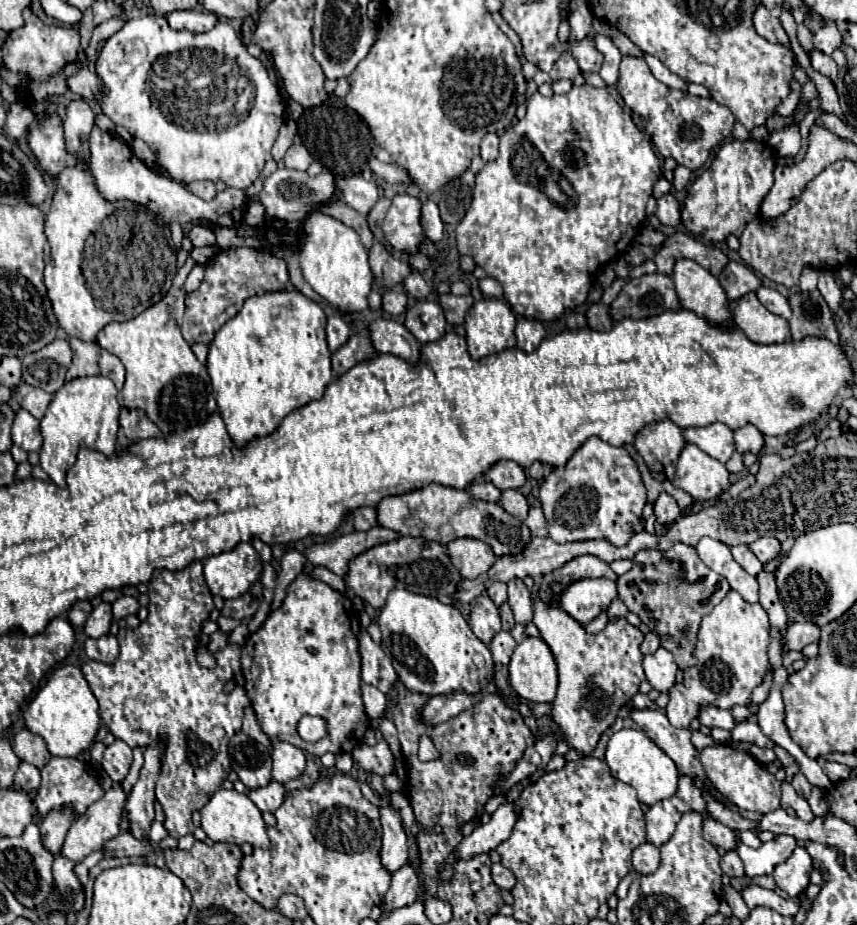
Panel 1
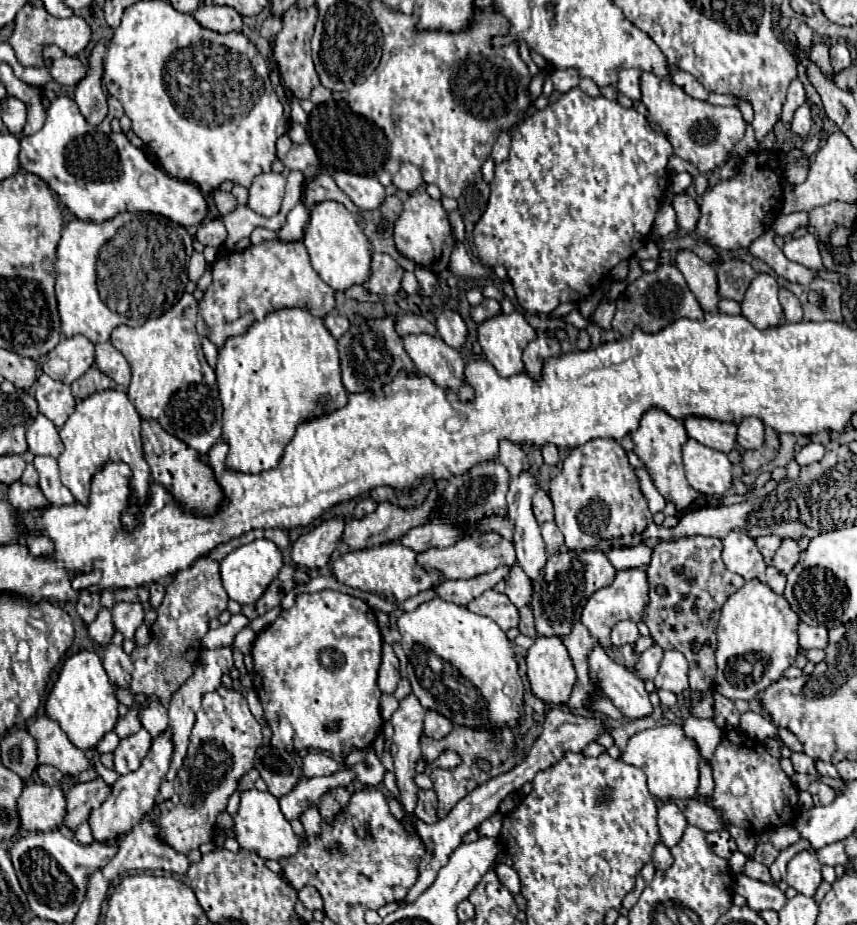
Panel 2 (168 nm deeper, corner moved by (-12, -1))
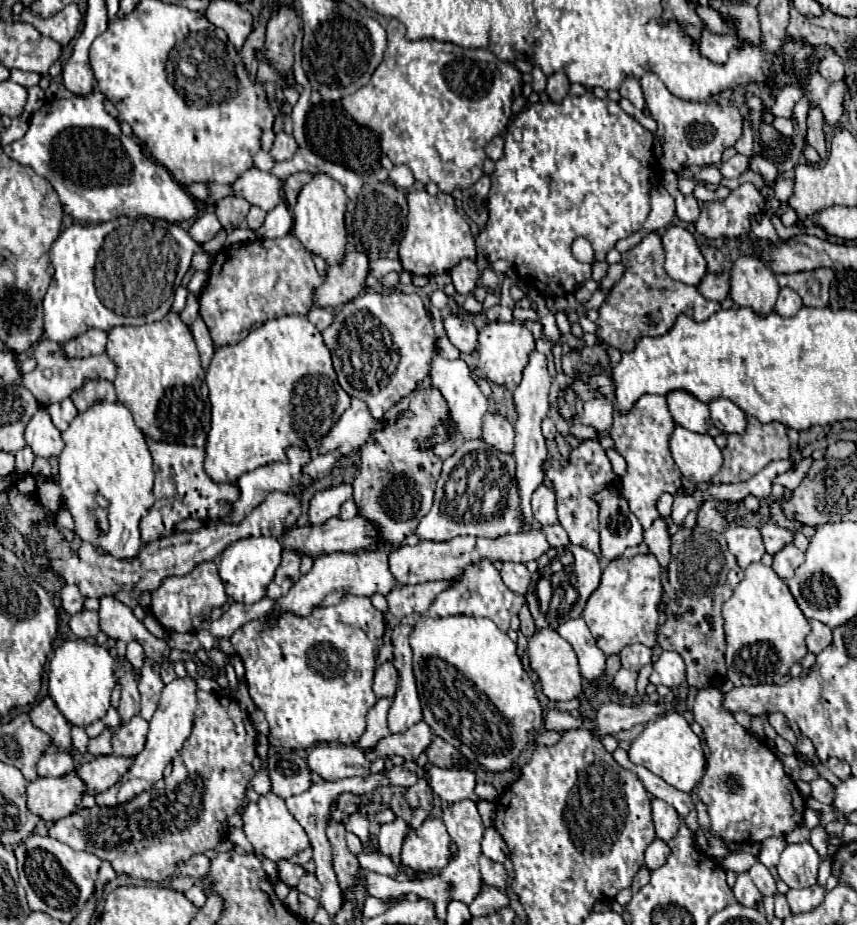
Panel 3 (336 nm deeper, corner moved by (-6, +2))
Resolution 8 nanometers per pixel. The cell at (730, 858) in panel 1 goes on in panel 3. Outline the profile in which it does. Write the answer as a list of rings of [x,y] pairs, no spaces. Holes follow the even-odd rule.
[[[755,863],[751,869],[749,869],[749,875],[753,879],[753,883],[757,885],[757,889],[761,891],[761,895],[775,895],[777,893],[777,887],[775,887],[775,879],[771,877],[769,869],[761,863]]]

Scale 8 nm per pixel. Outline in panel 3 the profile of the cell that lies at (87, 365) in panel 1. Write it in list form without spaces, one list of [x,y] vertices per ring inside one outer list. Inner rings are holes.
[[[87,381],[85,387],[83,387],[83,391],[81,391],[81,395],[83,395],[85,403],[87,403],[87,405],[77,405],[77,409],[79,409],[81,413],[83,413],[85,409],[89,409],[89,407],[91,407],[93,403],[97,403],[97,401],[109,401],[109,403],[117,401],[117,397],[115,397],[115,387],[113,387],[111,381]]]

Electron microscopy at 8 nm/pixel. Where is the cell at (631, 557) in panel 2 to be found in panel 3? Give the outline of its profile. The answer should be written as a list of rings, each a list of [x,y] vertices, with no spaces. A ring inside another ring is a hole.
[[[609,485],[595,493],[593,501],[599,507],[601,553],[607,561],[617,559],[627,547],[637,547],[643,541],[643,527],[619,489]]]

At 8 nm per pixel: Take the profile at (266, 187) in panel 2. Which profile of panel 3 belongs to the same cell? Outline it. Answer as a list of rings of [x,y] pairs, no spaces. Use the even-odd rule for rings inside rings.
[[[247,169],[241,173],[233,185],[233,195],[247,199],[251,205],[261,207],[263,211],[271,211],[281,203],[281,181],[267,171]]]

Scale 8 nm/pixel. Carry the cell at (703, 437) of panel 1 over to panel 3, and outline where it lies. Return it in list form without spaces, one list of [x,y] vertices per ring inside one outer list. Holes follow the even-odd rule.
[[[677,389],[667,393],[667,403],[669,411],[675,419],[675,423],[683,425],[685,429],[691,429],[695,433],[707,433],[711,427],[709,421],[709,409],[703,401],[693,397],[691,393]]]

